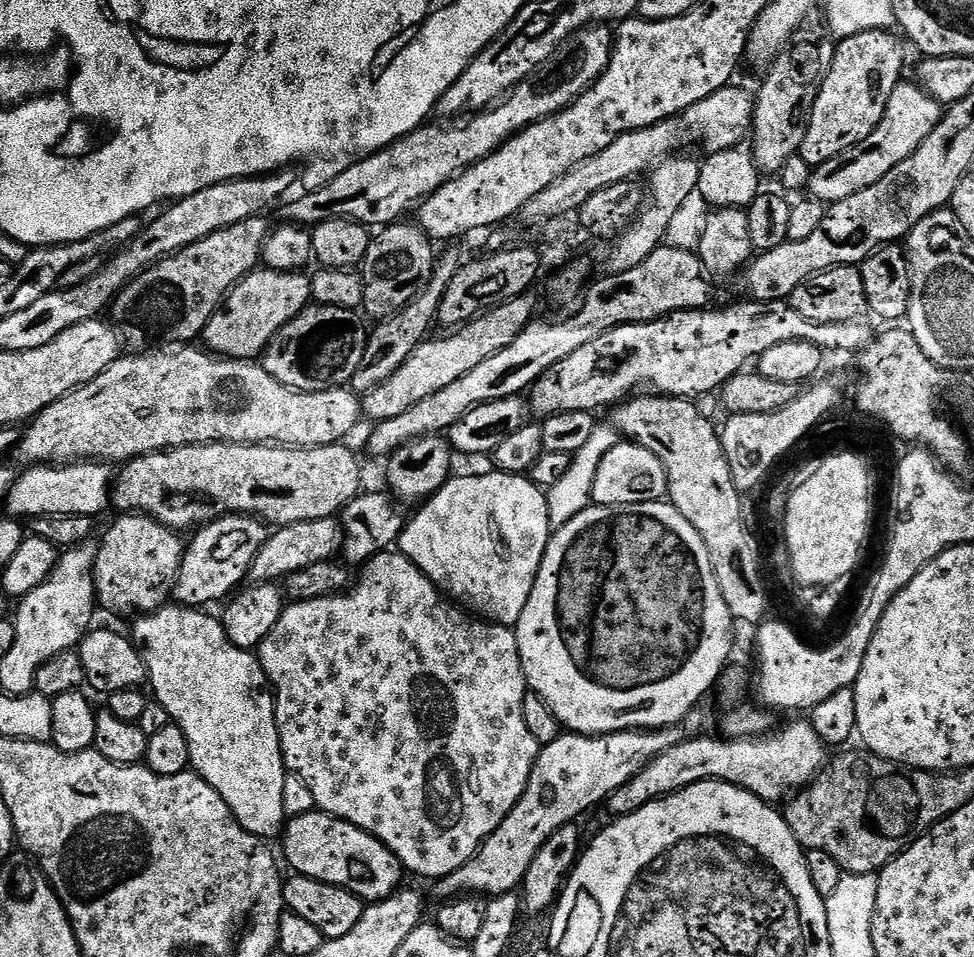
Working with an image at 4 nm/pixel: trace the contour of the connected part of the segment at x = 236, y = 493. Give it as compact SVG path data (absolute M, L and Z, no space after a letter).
M347 443L327 444L321 448L289 448L278 444L195 444L185 448L169 448L167 452L151 452L145 456L138 456L135 460L129 460L124 468L115 477L112 485L112 498L110 501L113 509L120 514L139 514L150 516L158 523L164 524L173 530L185 530L184 528L199 529L205 524L219 520L221 516L254 516L264 521L269 526L283 526L294 522L310 522L318 518L336 516L343 513L344 508L354 497L361 495L360 488L360 460L348 449Z

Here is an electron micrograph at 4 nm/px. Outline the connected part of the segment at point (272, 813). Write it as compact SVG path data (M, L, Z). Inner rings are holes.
M165 606L159 608L157 612L141 615L135 621L137 624L133 626L132 632L130 631L132 643L144 653L144 661L148 667L150 688L152 684L153 690L156 691L156 696L154 696L155 703L166 706L166 710L172 715L173 721L180 725L180 728L186 734L186 742L190 742L191 767L197 776L201 776L220 795L222 802L226 802L226 806L230 806L236 821L247 832L255 836L261 838L269 838L268 836L279 837L286 827L286 817L284 815L284 807L282 806L282 786L286 783L286 769L284 767L284 759L282 758L282 750L280 749L278 726L276 725L276 702L273 693L269 691L268 676L265 674L263 666L260 665L260 657L255 651L247 648L236 648L234 642L230 642L223 623L217 617L215 620L214 617L207 616L204 613L207 611L201 610L196 606L172 607Z

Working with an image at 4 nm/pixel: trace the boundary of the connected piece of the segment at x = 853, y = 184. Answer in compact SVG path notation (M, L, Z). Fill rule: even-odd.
M901 82L894 90L894 94L890 94L886 114L882 118L882 122L878 122L878 126L874 130L874 134L870 134L870 138L858 142L858 146L854 146L849 152L843 152L838 158L830 158L830 162L815 165L807 186L811 199L820 200L824 205L831 206L842 202L842 198L850 198L850 194L858 194L858 190L866 190L866 186L874 186L874 182L882 182L882 178L886 174L890 174L890 170L894 170L894 166L898 166L898 162L906 162L906 158L910 158L910 154L914 154L914 150L918 150L918 146L922 146L922 142L926 142L926 138L930 138L934 126L938 126L944 113L945 109L940 103L934 98L930 98L930 94L926 94L923 88L912 82L909 84Z

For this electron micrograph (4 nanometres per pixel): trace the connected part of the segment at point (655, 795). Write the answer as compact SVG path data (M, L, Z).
M807 719L796 720L785 728L779 728L777 727L766 736L752 736L749 740L730 740L721 738L719 735L704 736L705 734L685 738L682 742L678 742L678 746L670 746L670 750L662 750L662 754L658 754L658 758L654 758L645 768L638 770L638 774L634 774L630 782L614 790L614 794L606 801L606 808L613 812L611 814L613 817L628 816L631 812L642 810L642 806L650 802L662 800L666 796L680 792L683 788L689 788L707 780L721 780L727 784L733 784L769 802L777 802L776 800L780 799L783 801L799 792L800 789L808 787L820 775L824 765L830 759L830 748L822 742L822 738L818 738L818 734L814 734L814 726Z

